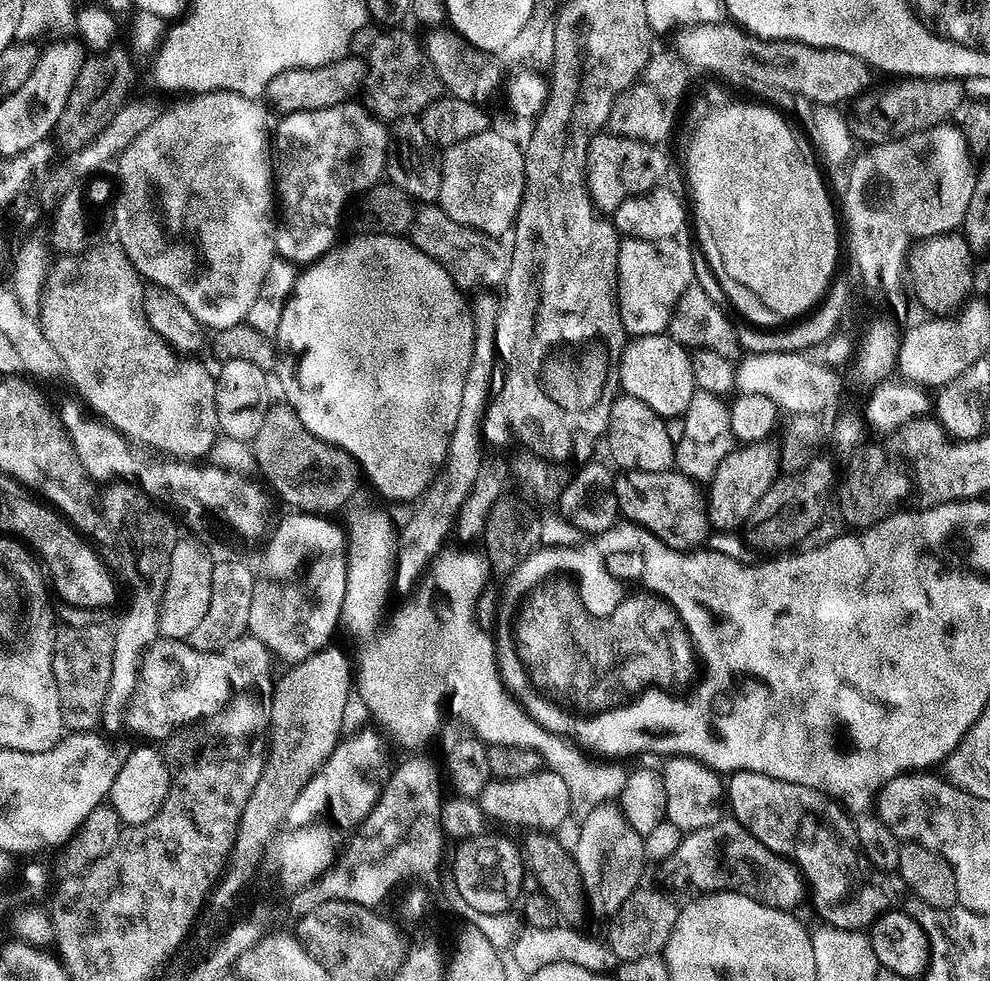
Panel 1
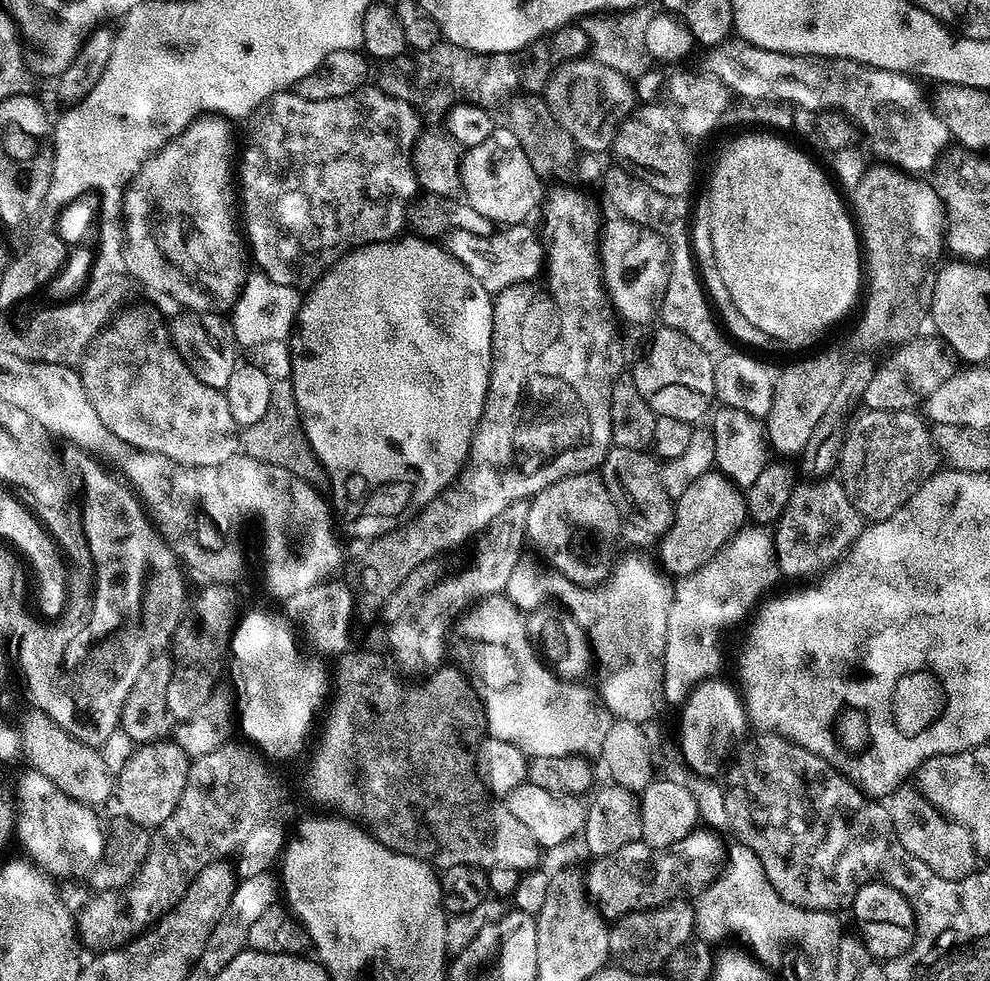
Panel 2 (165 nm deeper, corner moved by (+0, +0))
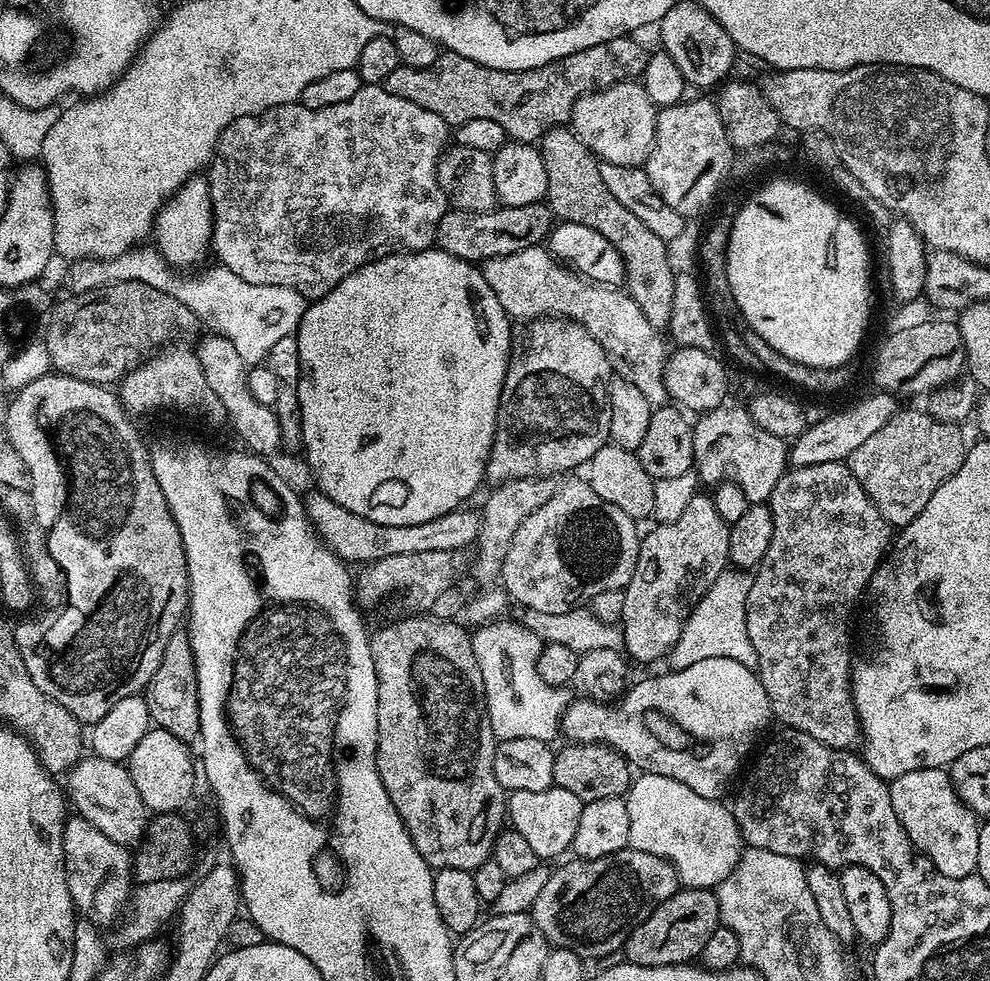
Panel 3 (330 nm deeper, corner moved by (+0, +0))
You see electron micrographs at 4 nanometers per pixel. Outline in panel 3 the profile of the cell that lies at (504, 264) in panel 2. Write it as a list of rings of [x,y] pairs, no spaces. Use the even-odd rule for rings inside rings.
[[[535,244],[518,254],[483,261],[482,271],[490,290],[502,302],[502,310],[513,321],[527,322],[545,318],[575,320],[606,350],[613,373],[626,382],[634,382],[653,406],[667,405],[670,397],[664,381],[664,366],[669,349],[664,349],[661,329],[646,322],[646,314],[627,291],[607,284],[594,284],[560,263],[547,247]]]

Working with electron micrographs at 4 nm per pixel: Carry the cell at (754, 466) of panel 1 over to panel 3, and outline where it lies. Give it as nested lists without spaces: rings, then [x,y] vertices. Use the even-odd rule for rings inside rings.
[[[697,494],[690,498],[686,511],[674,522],[657,523],[653,532],[644,532],[640,542],[638,562],[628,587],[623,589],[624,601],[620,604],[620,620],[623,633],[623,651],[640,664],[662,661],[669,655],[682,634],[683,624],[687,622],[692,608],[710,590],[714,580],[729,567],[728,547],[730,546],[729,524],[714,506],[712,496]]]

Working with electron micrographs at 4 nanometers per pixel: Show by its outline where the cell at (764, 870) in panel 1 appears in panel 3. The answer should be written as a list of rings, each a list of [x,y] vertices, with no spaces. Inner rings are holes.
[[[629,846],[614,854],[606,854],[606,858],[572,858],[569,864],[562,865],[557,872],[553,871],[542,894],[538,894],[534,901],[530,915],[552,948],[565,948],[581,960],[591,962],[600,960],[603,956],[612,956],[615,952],[617,955],[628,941],[628,934],[643,920],[650,918],[650,914],[654,914],[654,910],[662,906],[666,898],[680,891],[681,887],[680,875],[671,862],[658,858],[658,854],[646,854]]]

